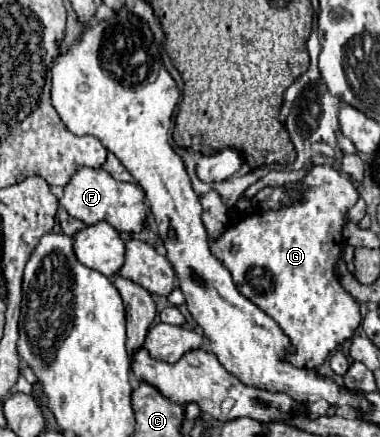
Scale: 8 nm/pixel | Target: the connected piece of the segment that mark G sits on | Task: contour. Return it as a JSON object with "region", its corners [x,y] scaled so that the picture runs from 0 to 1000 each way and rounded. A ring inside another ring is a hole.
{"region":[[[829,378],[797,414],[761,428],[803,432],[803,455],[734,483],[650,492],[629,510],[603,515],[597,529],[571,551],[561,551],[550,570],[603,616],[629,666],[708,725],[718,725],[724,739],[782,794],[782,808],[761,812],[755,822],[782,840],[839,840],[882,794],[929,771],[950,739],[945,693],[897,657],[882,634],[882,602],[897,588],[897,533],[913,506],[913,483],[939,465],[945,442],[939,423],[871,378]],[[608,561],[624,565],[618,579],[608,579]]]}

